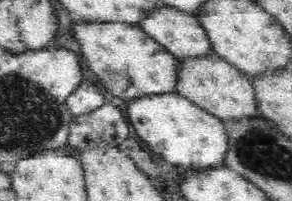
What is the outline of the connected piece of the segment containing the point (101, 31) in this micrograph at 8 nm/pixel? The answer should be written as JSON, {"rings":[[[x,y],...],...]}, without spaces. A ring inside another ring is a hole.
{"rings":[[[77,21],[77,25],[72,27],[75,39],[79,39],[85,65],[99,79],[100,87],[109,97],[135,101],[146,96],[176,94],[181,76],[180,60],[151,38],[141,26]]]}

